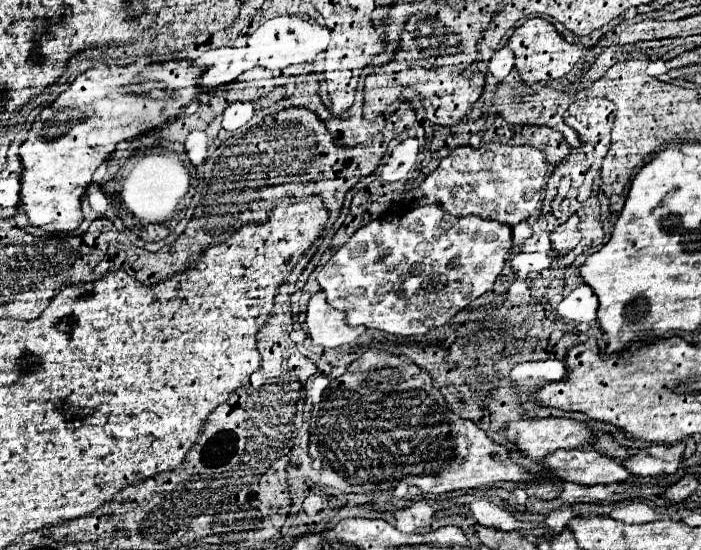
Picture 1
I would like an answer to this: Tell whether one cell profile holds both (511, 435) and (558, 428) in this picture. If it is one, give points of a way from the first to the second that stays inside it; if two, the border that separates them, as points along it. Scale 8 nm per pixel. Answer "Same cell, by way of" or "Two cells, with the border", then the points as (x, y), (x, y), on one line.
Same cell, by way of (518, 426)

